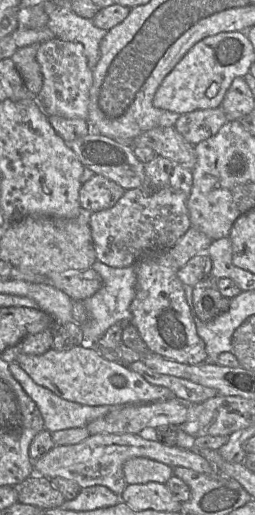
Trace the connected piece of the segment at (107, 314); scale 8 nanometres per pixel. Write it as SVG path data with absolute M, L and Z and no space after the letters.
M96 260L91 268L101 276L103 284L94 295L83 300L88 319L81 327L83 331L82 345L95 347L111 326L130 322L130 305L135 296L137 276L134 266L114 268Z

